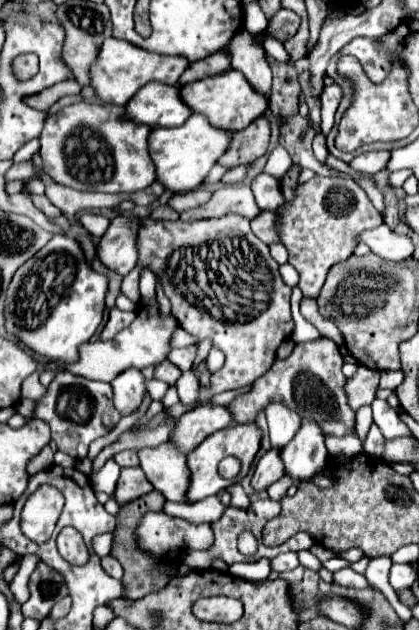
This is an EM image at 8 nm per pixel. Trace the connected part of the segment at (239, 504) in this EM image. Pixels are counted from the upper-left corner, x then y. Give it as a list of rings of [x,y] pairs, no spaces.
[[[240,484],[230,486],[228,490],[230,490],[230,494],[232,494],[232,502],[230,502],[230,506],[234,506],[234,508],[248,508],[248,506],[250,506],[250,498],[246,496],[246,492],[242,490]]]

